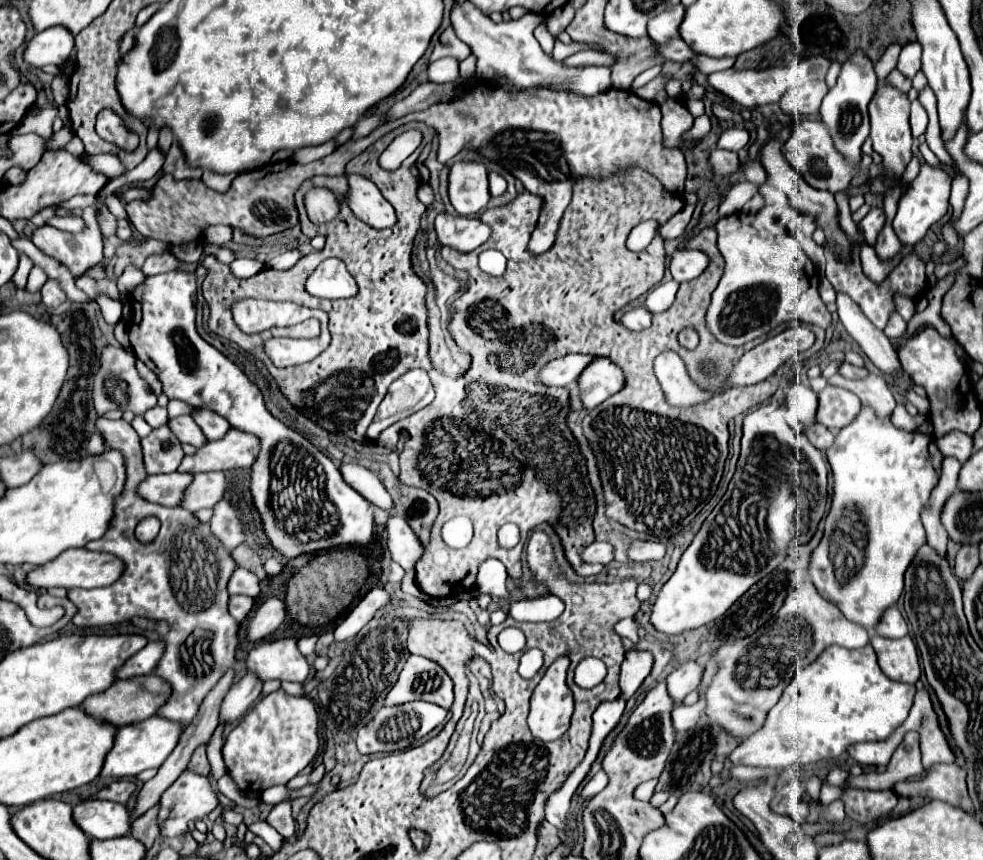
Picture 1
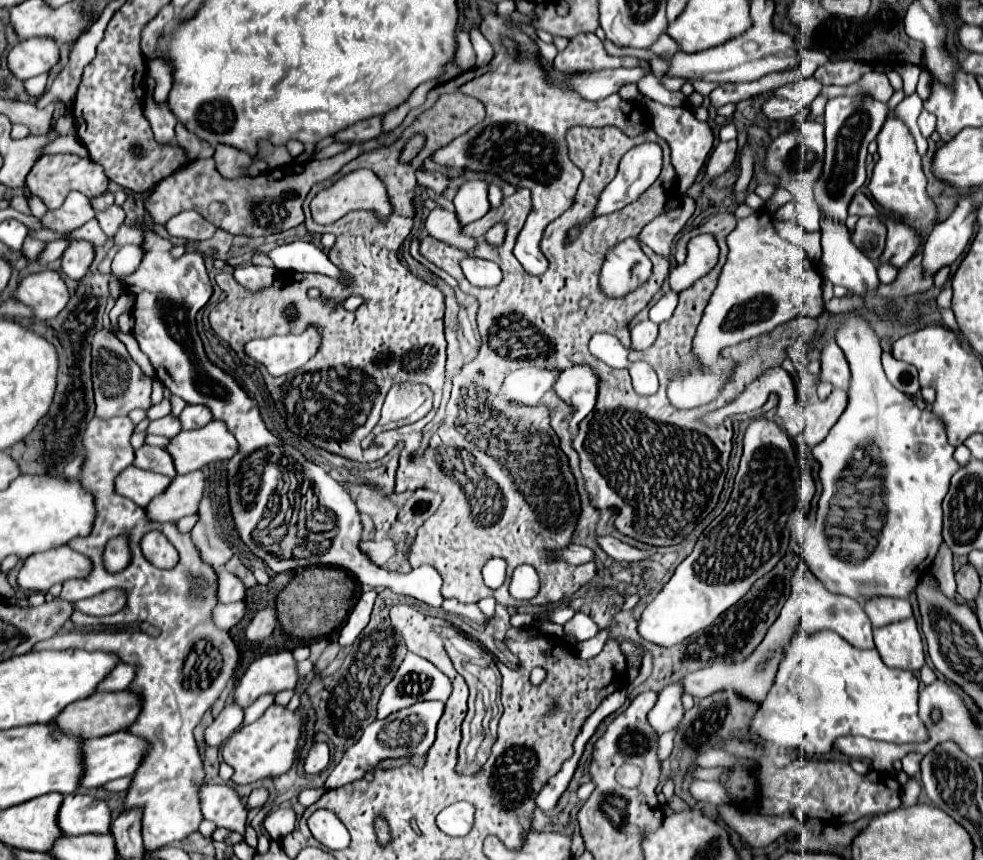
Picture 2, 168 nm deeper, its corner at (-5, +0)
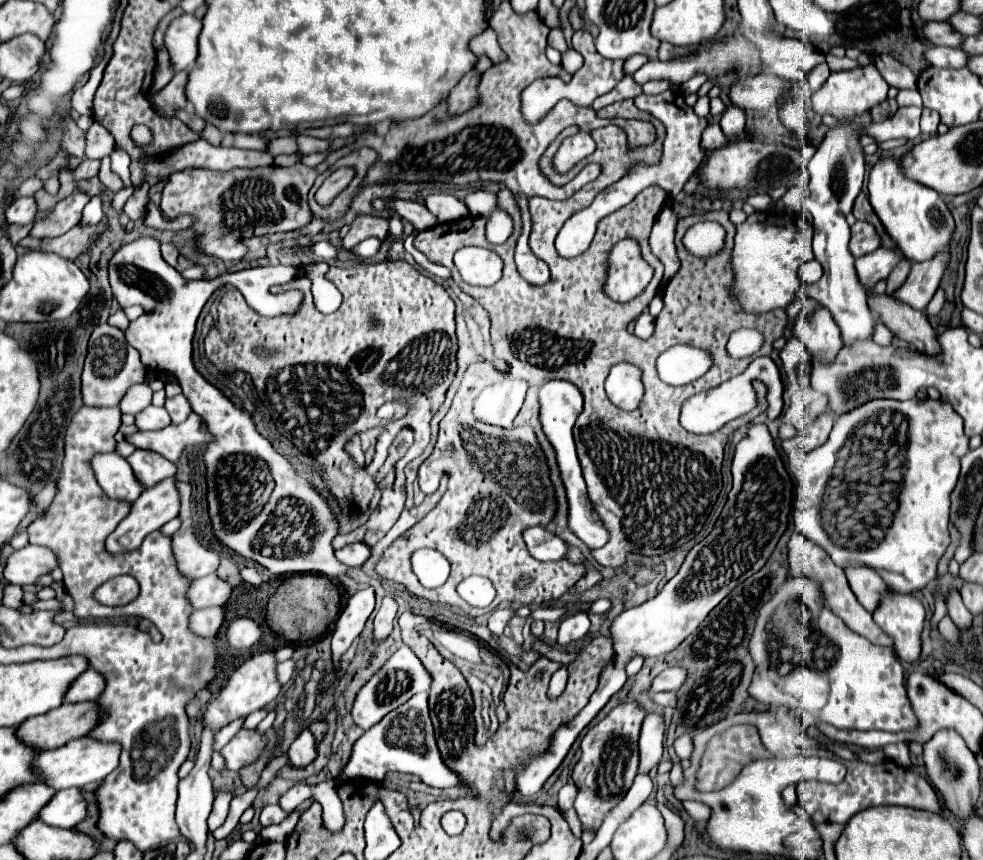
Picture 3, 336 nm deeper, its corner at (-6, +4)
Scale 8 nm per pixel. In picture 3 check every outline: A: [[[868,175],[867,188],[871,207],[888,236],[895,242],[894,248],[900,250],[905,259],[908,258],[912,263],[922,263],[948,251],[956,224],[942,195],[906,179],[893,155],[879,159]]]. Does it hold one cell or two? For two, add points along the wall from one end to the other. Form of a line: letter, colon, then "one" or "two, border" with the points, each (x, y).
A: one

